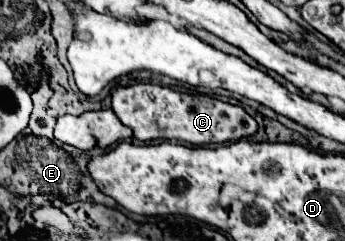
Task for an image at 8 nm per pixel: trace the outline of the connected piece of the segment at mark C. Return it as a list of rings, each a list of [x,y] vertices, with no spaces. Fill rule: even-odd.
[[[132,84],[126,88],[116,88],[112,92],[112,110],[122,124],[132,128],[134,138],[140,142],[164,138],[182,140],[192,146],[204,146],[244,140],[258,132],[256,120],[242,106],[234,106],[210,96],[180,94],[154,84]],[[164,120],[168,120],[166,128],[162,128]]]

